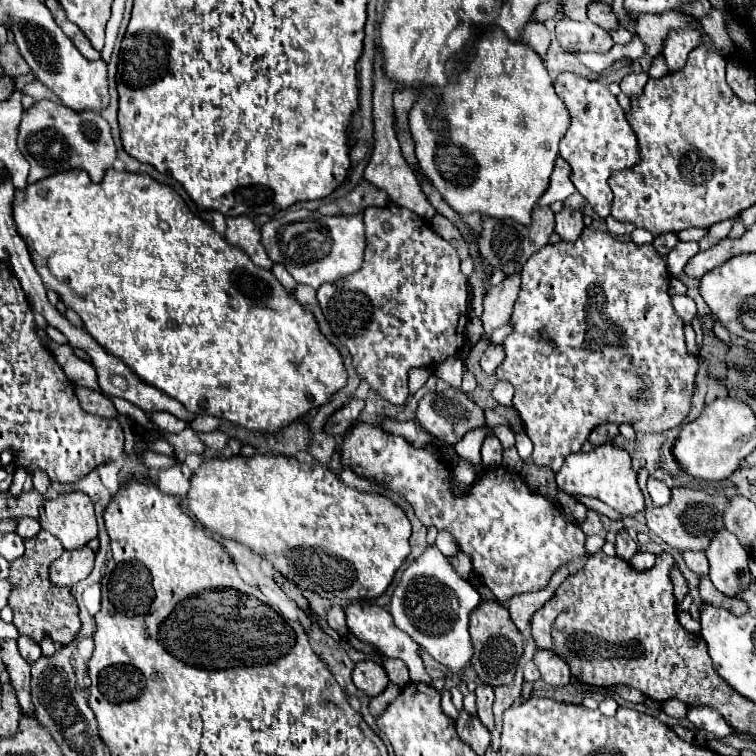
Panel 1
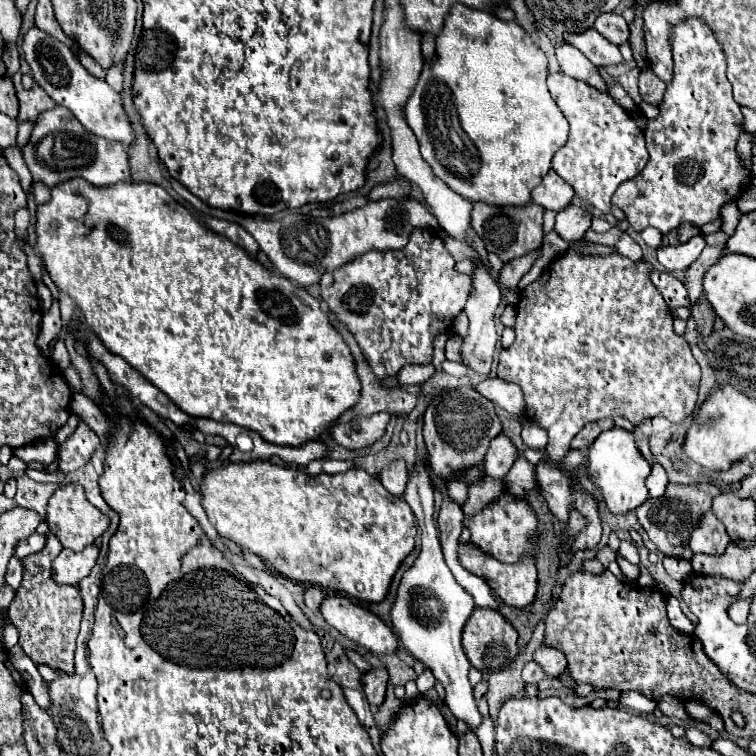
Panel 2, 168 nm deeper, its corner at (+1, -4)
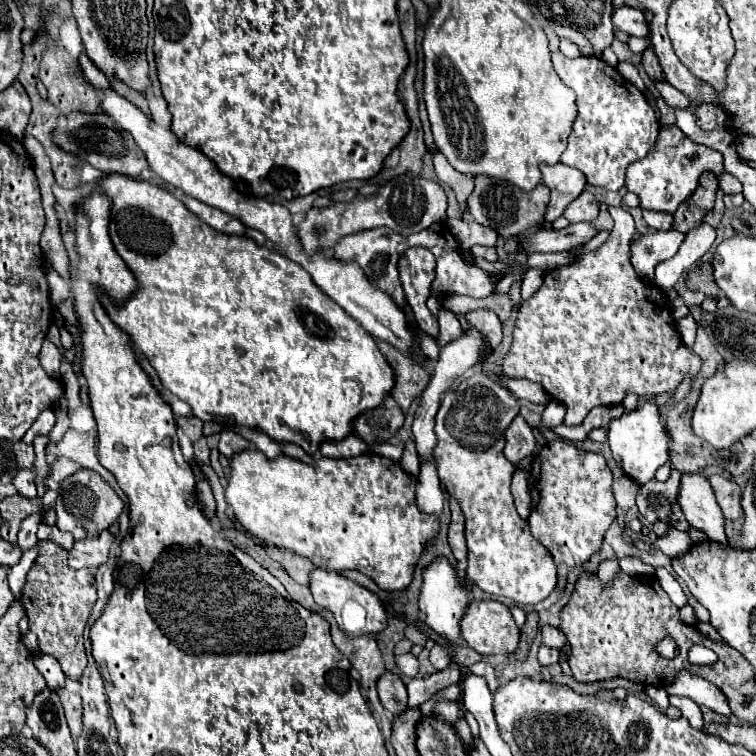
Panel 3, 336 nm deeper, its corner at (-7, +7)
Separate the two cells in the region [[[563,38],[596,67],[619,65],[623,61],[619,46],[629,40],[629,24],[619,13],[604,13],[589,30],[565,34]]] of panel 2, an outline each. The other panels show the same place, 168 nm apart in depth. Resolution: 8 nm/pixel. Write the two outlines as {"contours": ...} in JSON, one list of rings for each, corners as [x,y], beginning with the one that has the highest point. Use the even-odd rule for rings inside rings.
{"contours":[[[[610,12],[601,14],[596,19],[593,28],[603,38],[612,42],[612,44],[617,44],[617,46],[629,40],[629,24],[619,13]]],[[[593,27],[585,32],[565,34],[563,38],[565,43],[578,48],[596,67],[619,65],[623,61],[620,47],[603,38]]]]}

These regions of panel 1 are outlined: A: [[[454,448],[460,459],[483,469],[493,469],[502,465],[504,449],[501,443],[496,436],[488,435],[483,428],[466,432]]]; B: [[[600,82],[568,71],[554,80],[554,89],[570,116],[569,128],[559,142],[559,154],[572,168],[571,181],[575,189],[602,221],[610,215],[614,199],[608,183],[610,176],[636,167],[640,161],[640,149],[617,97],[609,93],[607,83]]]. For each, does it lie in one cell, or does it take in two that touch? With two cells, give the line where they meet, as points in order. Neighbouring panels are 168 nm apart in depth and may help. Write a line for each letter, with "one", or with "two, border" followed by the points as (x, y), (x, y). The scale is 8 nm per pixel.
A: two, border (487, 434), (482, 441), (479, 451), (481, 465)
B: one

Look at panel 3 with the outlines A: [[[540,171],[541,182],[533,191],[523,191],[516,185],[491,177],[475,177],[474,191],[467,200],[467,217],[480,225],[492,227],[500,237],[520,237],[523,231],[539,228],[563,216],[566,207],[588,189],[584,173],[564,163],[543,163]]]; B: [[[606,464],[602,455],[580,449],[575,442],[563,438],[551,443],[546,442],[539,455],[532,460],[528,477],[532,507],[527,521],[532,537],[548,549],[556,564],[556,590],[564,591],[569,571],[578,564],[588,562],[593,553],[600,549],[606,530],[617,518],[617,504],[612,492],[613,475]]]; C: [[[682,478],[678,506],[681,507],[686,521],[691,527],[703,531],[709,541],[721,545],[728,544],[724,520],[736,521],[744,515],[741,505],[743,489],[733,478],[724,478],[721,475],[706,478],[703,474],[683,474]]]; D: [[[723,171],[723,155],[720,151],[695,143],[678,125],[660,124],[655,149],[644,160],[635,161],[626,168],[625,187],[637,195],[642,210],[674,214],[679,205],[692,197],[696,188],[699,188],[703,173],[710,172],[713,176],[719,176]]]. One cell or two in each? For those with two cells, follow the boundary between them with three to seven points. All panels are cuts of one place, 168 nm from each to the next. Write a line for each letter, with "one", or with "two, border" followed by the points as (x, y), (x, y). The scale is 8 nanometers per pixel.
A: two, border (540, 182), (543, 182), (549, 188), (550, 193), (544, 213), (544, 220), (546, 222)
B: one
C: two, border (708, 478), (707, 481), (725, 518)
D: one

